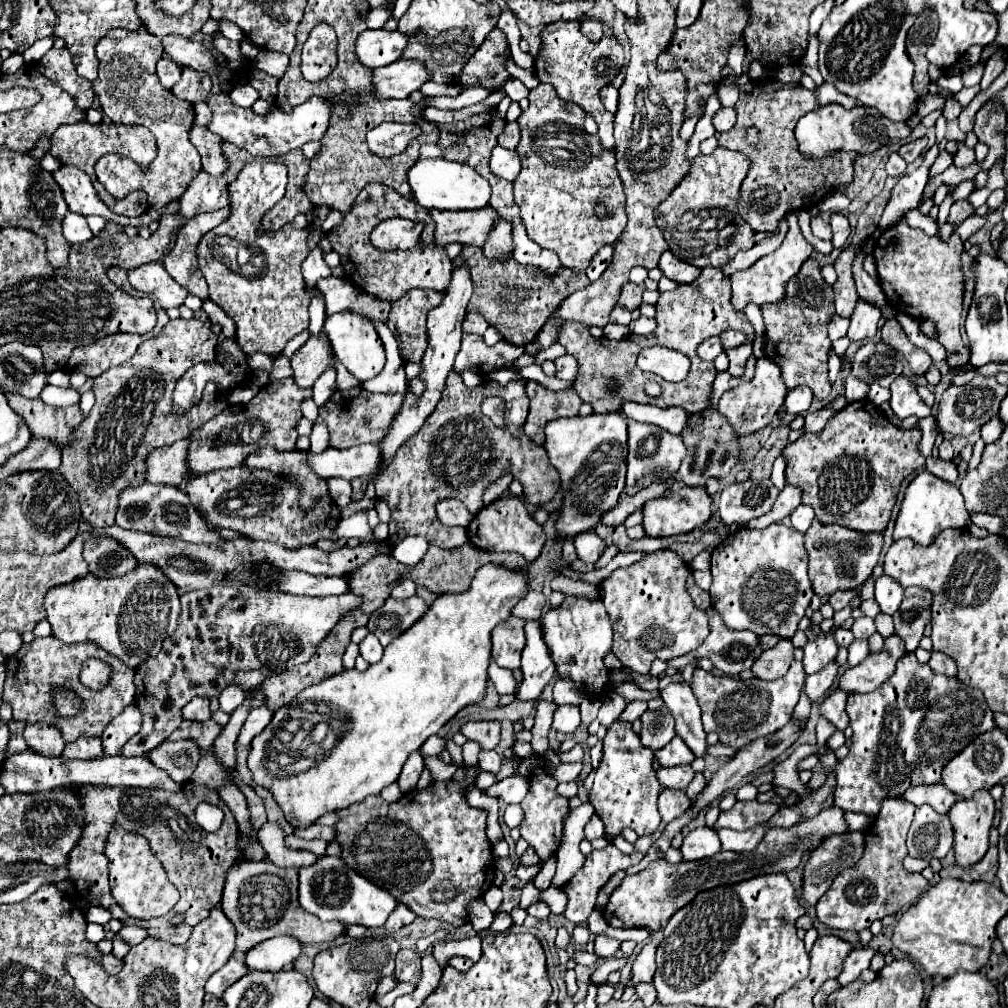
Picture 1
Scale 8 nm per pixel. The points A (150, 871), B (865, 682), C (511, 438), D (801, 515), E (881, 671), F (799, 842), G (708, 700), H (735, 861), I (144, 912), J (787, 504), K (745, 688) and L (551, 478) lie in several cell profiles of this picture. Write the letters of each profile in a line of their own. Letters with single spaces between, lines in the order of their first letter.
A I
B E
C L
D
F H
G K
J

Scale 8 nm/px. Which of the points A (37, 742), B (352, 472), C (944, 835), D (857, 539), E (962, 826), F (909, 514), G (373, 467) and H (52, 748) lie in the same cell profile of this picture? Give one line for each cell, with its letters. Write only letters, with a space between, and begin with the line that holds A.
A H
B G
C
D
E
F

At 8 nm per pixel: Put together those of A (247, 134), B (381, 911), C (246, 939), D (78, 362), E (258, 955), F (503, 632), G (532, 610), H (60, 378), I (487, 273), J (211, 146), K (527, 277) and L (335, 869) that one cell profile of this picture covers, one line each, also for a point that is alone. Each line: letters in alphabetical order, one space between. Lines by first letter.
A
B L
C
D
E
F
G
H
I K
J

